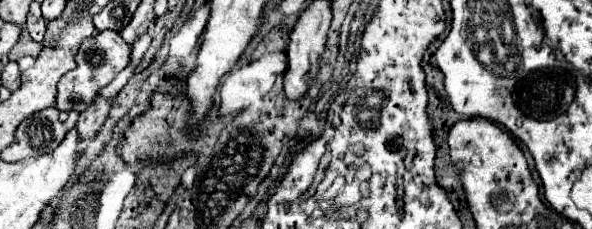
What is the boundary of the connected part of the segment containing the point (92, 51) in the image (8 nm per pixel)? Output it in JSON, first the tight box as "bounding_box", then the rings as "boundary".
{"bounding_box":[56,31,130,113],"boundary":[[[102,31],[102,33],[96,33],[94,39],[88,39],[82,43],[76,55],[76,63],[78,67],[66,73],[58,83],[58,95],[56,95],[58,111],[82,113],[84,109],[88,109],[94,103],[98,91],[106,87],[130,63],[130,47],[124,43],[118,31]]]}

